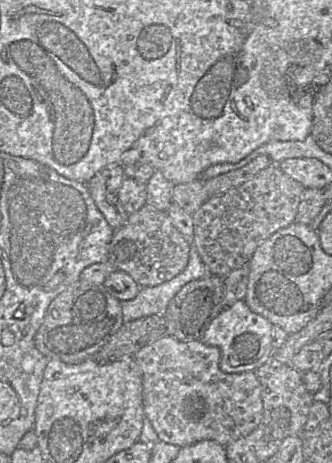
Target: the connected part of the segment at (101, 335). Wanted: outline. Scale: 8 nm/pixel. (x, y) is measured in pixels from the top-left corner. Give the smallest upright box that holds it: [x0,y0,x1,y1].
[34,280,122,364]

